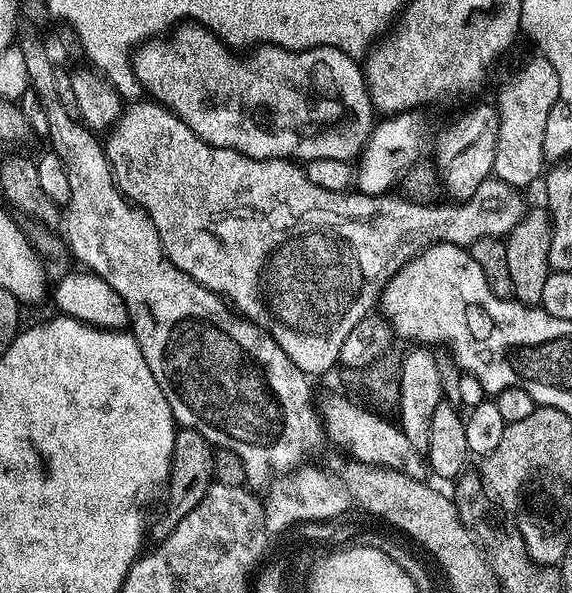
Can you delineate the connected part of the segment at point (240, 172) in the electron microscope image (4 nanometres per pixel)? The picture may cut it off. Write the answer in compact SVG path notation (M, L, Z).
M142 99L135 101L131 106L124 108L115 122L111 125L109 132L105 137L105 148L108 163L114 173L116 186L121 190L123 196L131 202L132 205L143 209L149 215L153 227L157 227L157 235L163 244L165 255L185 275L189 275L197 283L201 283L206 289L212 289L214 293L227 298L244 317L259 325L265 332L269 333L275 342L297 363L297 367L305 374L314 375L314 373L327 373L331 368L339 365L339 356L341 355L341 343L345 343L345 335L353 331L361 319L365 319L368 313L372 312L380 304L383 296L383 288L401 271L405 262L411 261L418 253L428 249L431 245L440 241L453 243L469 247L477 243L477 239L486 237L506 238L514 225L518 225L523 218L525 206L523 206L523 197L518 188L513 185L506 185L498 177L492 175L487 178L468 201L462 203L446 203L447 205L429 204L419 205L416 201L409 201L402 195L384 195L381 197L370 197L358 191L348 191L338 193L337 191L325 191L325 187L317 187L309 183L306 172L296 162L282 157L273 159L253 159L249 155L241 155L232 149L217 147L216 149L205 139L198 137L177 115L170 113L165 106L156 103L151 99Z

